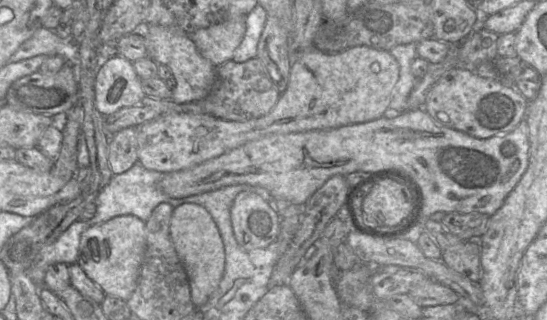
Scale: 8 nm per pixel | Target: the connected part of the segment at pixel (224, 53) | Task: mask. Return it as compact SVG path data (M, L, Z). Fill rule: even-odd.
M246 16L200 28L190 34L200 54L216 67L232 59L246 29Z

